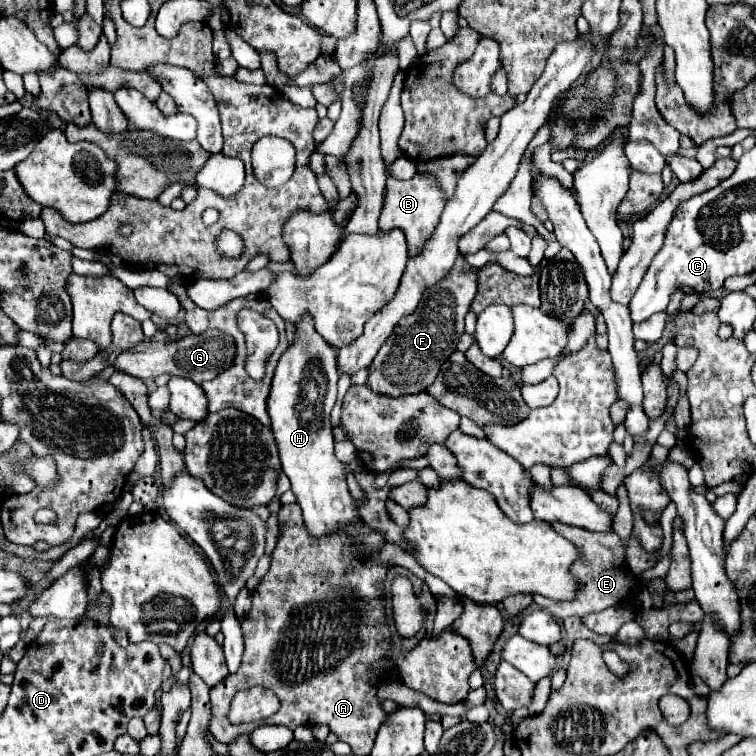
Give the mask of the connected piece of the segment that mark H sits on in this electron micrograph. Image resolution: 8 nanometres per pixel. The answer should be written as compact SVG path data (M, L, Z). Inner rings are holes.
M302 315L292 345L282 353L276 365L268 395L268 415L272 419L282 471L292 483L292 493L302 509L306 531L314 539L364 525L346 485L346 471L358 471L360 465L353 462L344 465L334 457L330 411L336 403L338 377L336 349L320 339L318 331L314 331L314 323L310 323L310 315Z

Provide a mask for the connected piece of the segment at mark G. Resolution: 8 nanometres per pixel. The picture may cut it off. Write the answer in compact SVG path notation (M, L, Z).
M210 329L204 331L202 335L186 335L182 339L176 341L144 341L136 347L130 347L126 351L122 351L116 359L116 369L130 373L142 381L152 381L156 375L168 373L168 375L182 375L186 379L192 379L194 383L204 383L208 379L214 379L216 375L220 375L222 371L226 371L228 367L232 367L234 363L234 355L236 355L236 343L230 335L218 331L218 329Z

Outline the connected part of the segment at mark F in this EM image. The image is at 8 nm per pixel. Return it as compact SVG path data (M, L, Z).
M458 257L454 267L450 269L450 273L440 283L436 283L434 287L424 291L424 297L422 297L418 309L408 317L406 323L400 323L394 329L394 333L386 339L386 343L380 347L378 355L374 357L374 361L370 365L368 385L372 387L372 391L376 391L380 395L390 395L390 397L424 391L436 379L440 365L456 351L458 337L464 331L464 315L468 313L474 295L476 295L476 269L470 267L464 261L464 257Z

